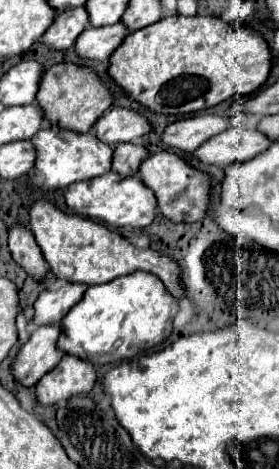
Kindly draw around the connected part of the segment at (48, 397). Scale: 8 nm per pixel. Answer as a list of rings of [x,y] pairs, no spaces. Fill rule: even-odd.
[[[65,355],[59,365],[41,377],[35,385],[37,401],[41,405],[53,405],[71,395],[89,393],[97,383],[97,369],[87,359],[77,359],[73,355]]]

